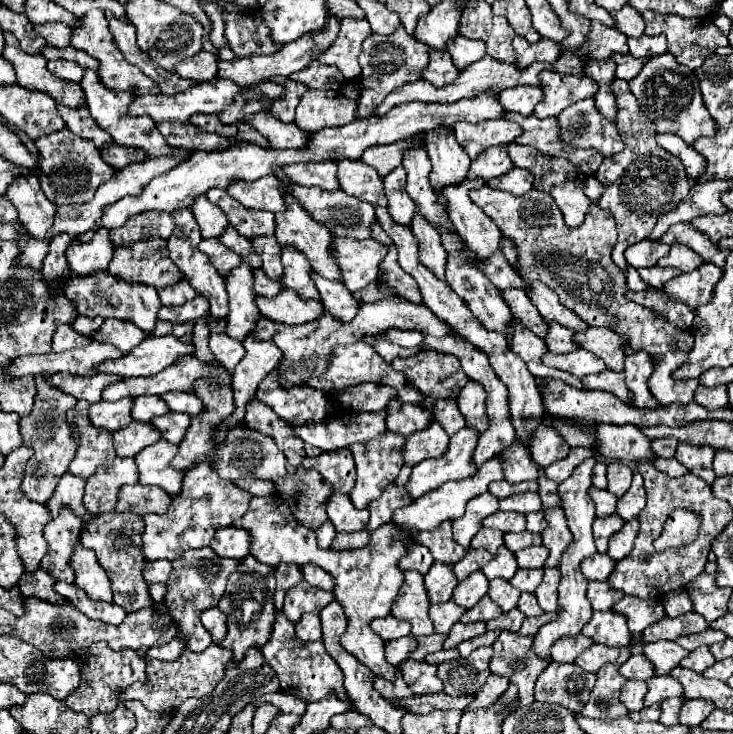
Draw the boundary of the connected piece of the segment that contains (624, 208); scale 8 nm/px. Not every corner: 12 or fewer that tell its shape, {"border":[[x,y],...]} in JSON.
{"border":[[616,78],[624,150],[604,158],[598,200],[616,218],[612,260],[688,196],[680,158]]}

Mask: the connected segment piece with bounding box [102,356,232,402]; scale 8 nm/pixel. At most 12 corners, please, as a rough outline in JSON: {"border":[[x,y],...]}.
{"border":[[182,356],[154,376],[123,378],[102,390],[114,402],[142,394],[192,392],[198,376],[232,382],[232,372]]}

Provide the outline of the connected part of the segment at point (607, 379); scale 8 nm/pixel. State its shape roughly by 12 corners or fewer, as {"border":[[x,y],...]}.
{"border":[[624,372],[584,376],[586,388],[612,392],[622,402],[632,400]]}

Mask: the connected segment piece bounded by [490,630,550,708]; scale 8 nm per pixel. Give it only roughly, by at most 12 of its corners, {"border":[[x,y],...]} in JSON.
{"border":[[504,630],[490,672],[518,686],[518,708],[534,702],[536,676],[550,664],[534,636]]}

